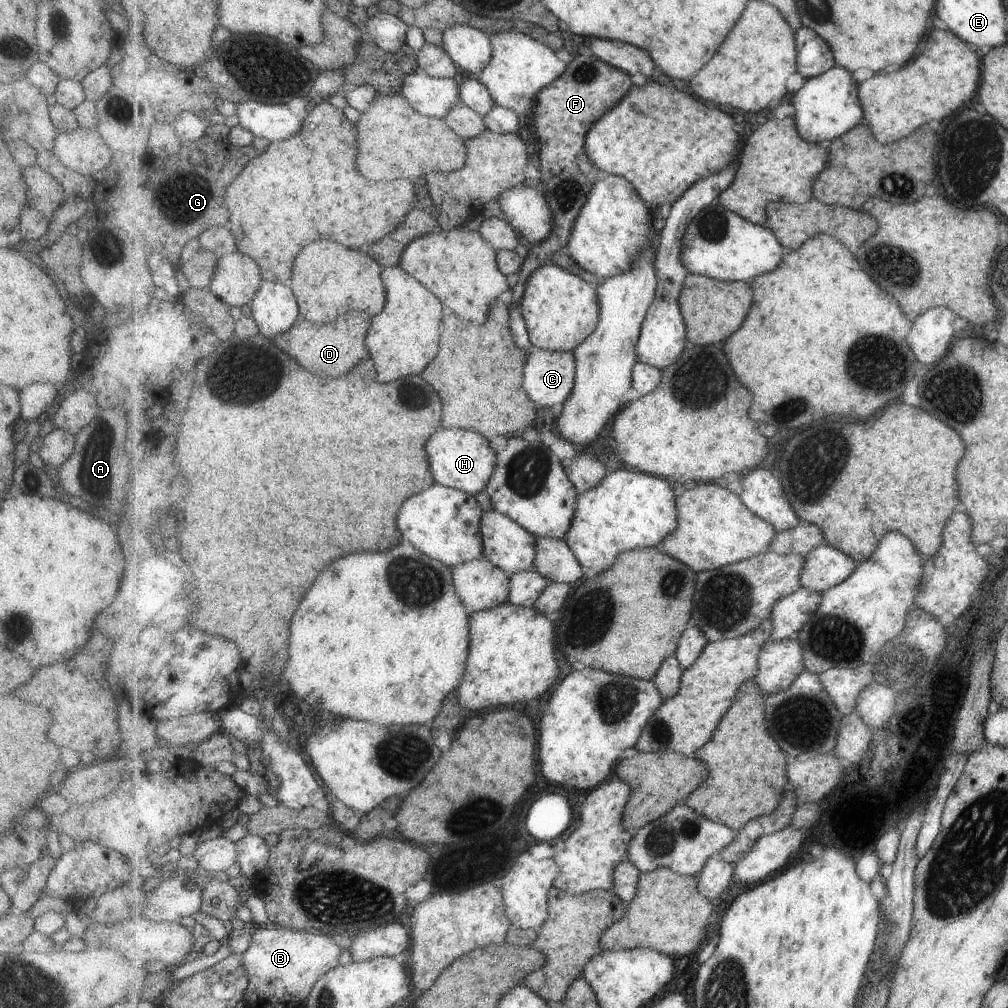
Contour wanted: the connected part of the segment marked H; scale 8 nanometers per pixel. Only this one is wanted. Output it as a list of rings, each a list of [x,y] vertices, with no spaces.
[[[467,429],[438,430],[437,434],[427,442],[426,451],[437,483],[472,495],[485,490],[498,463],[498,453],[491,448],[489,440],[482,434]]]

